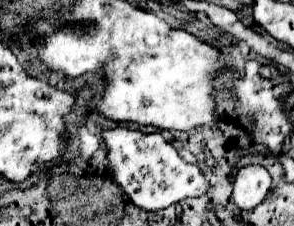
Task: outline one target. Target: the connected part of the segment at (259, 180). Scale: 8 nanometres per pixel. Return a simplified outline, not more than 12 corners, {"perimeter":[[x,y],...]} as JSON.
{"perimeter":[[260,165],[239,169],[233,199],[241,209],[259,205],[272,186]]}

